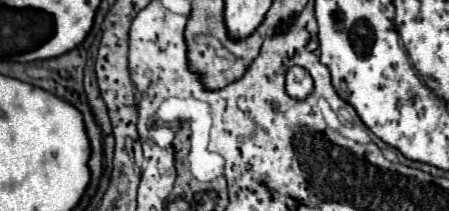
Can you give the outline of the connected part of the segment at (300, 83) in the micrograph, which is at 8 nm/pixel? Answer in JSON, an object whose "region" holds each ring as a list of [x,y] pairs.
{"region":[[[294,66],[288,70],[286,74],[286,90],[292,98],[306,98],[310,92],[312,92],[314,84],[312,84],[312,78],[310,74],[300,68],[300,66]]]}

